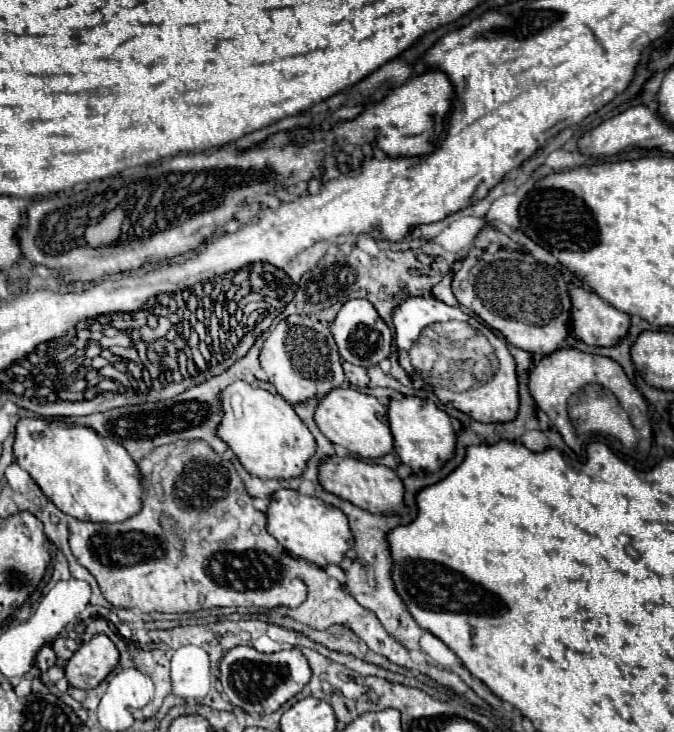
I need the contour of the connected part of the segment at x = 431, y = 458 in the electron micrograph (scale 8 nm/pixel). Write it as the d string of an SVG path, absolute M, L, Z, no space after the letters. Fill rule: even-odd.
M402 397L388 403L388 421L394 437L396 455L414 473L436 473L446 461L452 459L456 449L456 433L446 411L438 409L432 401L420 397Z

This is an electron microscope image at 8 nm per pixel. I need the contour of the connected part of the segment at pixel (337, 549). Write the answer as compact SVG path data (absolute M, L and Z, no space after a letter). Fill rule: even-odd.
M280 489L272 495L268 509L268 533L284 545L296 557L314 563L318 567L340 565L348 551L354 547L354 535L350 533L350 525L346 515L334 507L324 503L322 499L302 495L292 489Z

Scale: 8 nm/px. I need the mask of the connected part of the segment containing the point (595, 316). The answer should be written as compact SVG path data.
M574 287L570 297L572 327L580 341L586 345L614 347L628 337L630 315L618 311L586 287Z

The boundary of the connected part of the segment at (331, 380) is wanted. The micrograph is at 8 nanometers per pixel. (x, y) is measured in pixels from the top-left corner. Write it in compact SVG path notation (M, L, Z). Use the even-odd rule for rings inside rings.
M290 315L288 319L274 325L270 337L260 351L260 365L268 375L280 397L290 405L306 403L306 399L322 399L334 387L346 385L346 375L340 363L338 347L328 325L302 315Z

